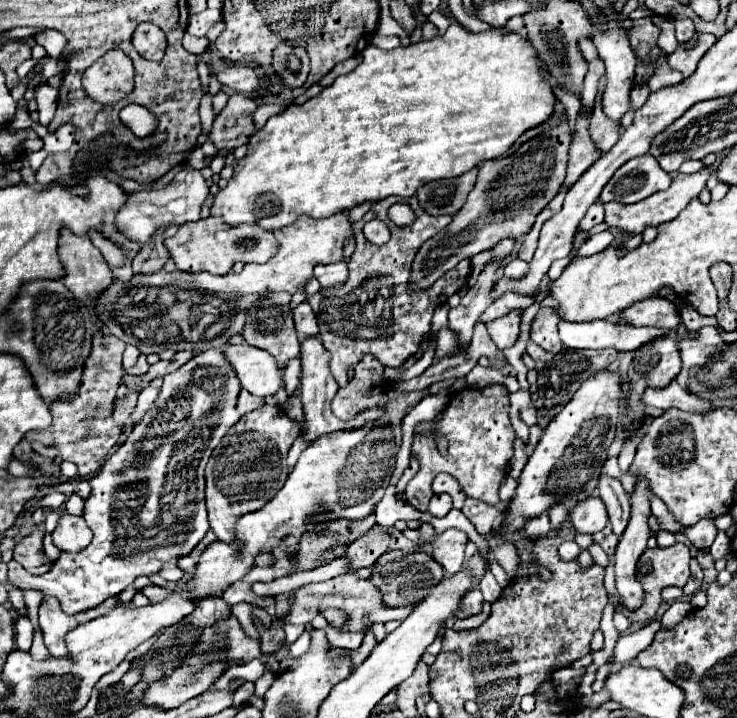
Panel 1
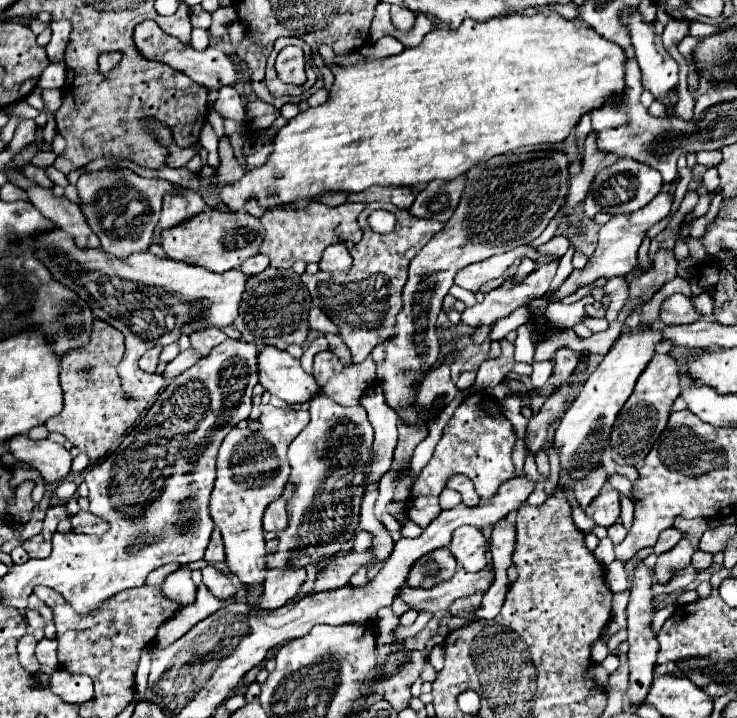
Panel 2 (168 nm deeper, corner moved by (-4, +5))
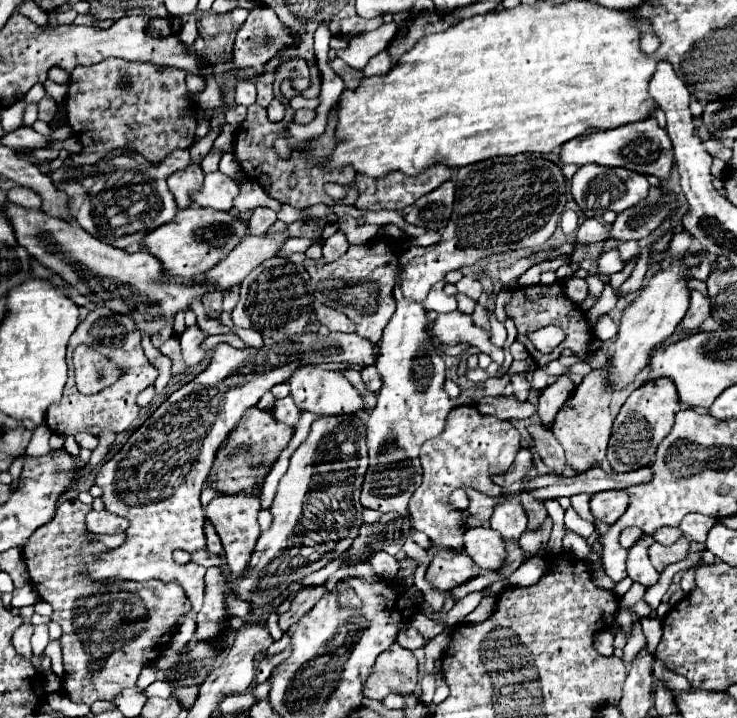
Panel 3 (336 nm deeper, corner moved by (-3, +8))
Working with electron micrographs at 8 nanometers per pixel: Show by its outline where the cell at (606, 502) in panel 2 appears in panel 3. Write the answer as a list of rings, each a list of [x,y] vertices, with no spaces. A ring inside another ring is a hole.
[[[602,491],[590,497],[590,511],[594,513],[594,517],[610,525],[622,517],[626,505],[628,505],[626,491]]]

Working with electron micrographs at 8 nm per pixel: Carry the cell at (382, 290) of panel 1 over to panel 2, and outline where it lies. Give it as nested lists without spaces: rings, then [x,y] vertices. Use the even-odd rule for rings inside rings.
[[[373,202],[367,204],[365,212],[359,216],[359,224],[365,234],[363,234],[363,240],[349,250],[349,254],[353,256],[353,266],[347,272],[317,272],[309,278],[303,278],[305,284],[309,280],[311,292],[319,292],[327,300],[333,300],[339,296],[351,300],[347,308],[343,310],[333,308],[333,310],[327,310],[325,314],[331,320],[335,320],[335,324],[339,326],[341,330],[339,336],[351,350],[353,364],[363,362],[371,354],[375,344],[391,338],[391,332],[395,330],[395,316],[399,314],[399,308],[401,308],[401,290],[407,282],[409,262],[425,246],[425,242],[431,240],[443,228],[441,222],[415,220],[407,210],[399,210],[393,204],[383,204],[383,202],[379,206],[375,206]],[[375,210],[389,210],[395,214],[397,224],[393,232],[377,234],[371,230],[367,218]]]

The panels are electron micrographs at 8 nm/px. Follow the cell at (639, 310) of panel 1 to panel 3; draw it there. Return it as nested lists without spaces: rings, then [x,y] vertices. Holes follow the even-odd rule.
[[[692,291],[690,293],[690,307],[688,307],[684,319],[680,321],[680,327],[686,329],[686,331],[698,329],[706,317],[710,317],[710,303],[708,303],[708,299],[704,295],[700,295],[698,291]]]

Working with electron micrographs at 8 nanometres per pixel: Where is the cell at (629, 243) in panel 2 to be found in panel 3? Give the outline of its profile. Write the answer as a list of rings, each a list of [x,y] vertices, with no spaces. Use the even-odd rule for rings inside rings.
[[[606,239],[604,247],[606,249],[616,249],[620,253],[620,259],[622,259],[624,265],[628,265],[640,251],[638,241],[610,241],[610,239]]]

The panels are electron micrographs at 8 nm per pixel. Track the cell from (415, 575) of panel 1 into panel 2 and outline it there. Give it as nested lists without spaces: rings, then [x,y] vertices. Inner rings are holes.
[[[441,548],[429,552],[427,556],[423,556],[423,560],[419,560],[419,564],[415,564],[415,568],[411,568],[407,584],[411,588],[433,588],[441,580],[453,578],[455,570],[457,570],[455,556],[451,554],[449,548]]]

